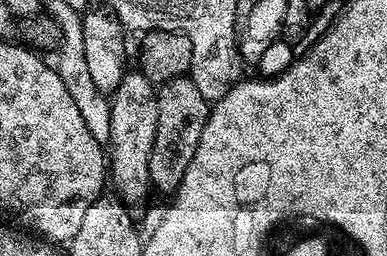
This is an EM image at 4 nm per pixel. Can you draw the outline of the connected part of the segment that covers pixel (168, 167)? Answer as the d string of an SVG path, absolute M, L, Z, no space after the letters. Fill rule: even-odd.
M185 75L168 81L156 90L158 99L158 131L154 147L150 151L151 188L160 193L175 194L176 189L186 179L186 171L198 151L202 139L202 127L210 112L210 102L202 99L202 91L194 87L191 76Z

